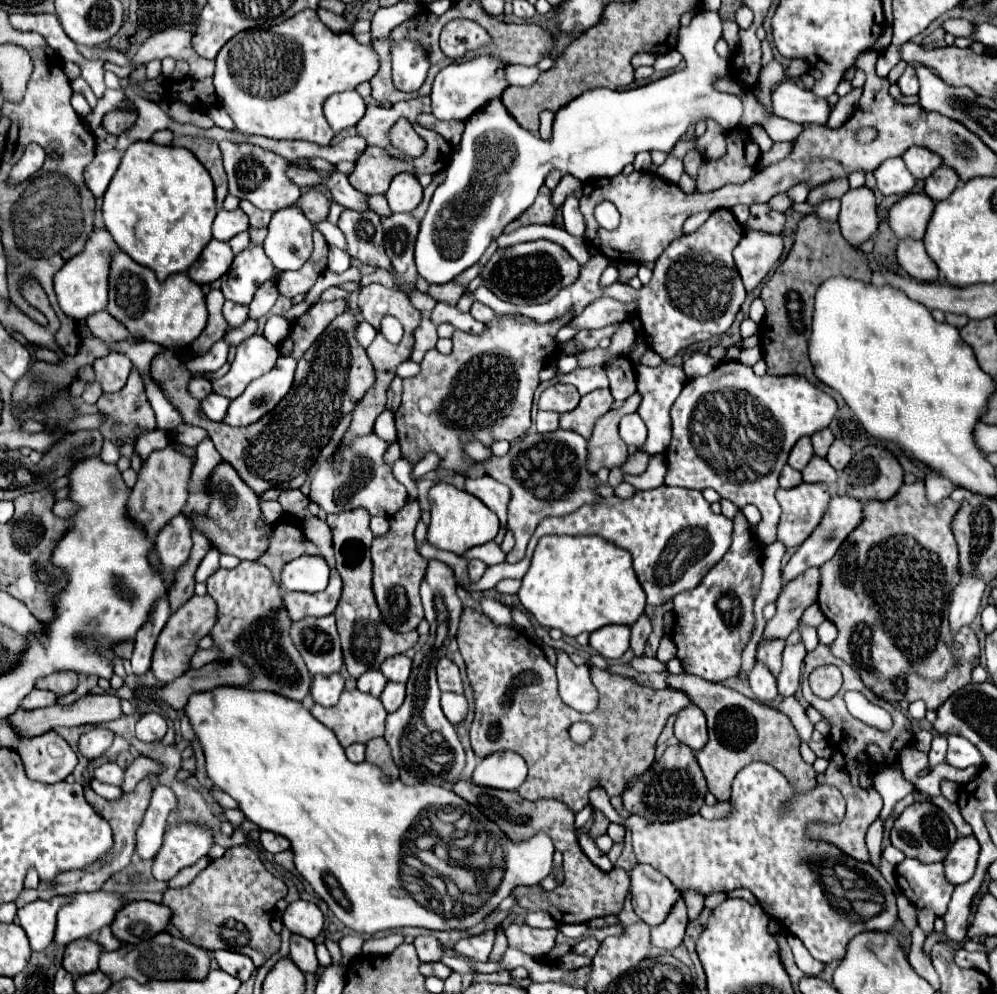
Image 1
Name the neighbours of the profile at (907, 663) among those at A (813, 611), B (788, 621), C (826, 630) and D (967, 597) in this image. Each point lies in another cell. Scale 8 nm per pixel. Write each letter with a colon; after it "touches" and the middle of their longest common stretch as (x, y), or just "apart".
A: touches (820, 610)
B: touches (820, 584)
C: touches (836, 628)
D: touches (947, 611)

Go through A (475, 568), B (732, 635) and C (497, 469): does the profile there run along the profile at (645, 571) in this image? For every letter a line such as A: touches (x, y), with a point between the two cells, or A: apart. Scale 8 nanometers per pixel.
A: touches (468, 574)
B: touches (701, 579)
C: touches (547, 517)

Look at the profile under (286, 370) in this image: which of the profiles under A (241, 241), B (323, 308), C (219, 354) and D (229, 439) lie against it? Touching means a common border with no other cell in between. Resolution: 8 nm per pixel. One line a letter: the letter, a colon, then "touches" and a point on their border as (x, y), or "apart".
A: apart
B: touches (291, 356)
C: apart
D: touches (267, 411)

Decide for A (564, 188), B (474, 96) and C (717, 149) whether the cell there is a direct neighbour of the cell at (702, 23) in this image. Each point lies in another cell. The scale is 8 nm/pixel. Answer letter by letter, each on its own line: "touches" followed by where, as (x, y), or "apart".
A: touches (573, 176)
B: touches (482, 107)
C: touches (672, 152)

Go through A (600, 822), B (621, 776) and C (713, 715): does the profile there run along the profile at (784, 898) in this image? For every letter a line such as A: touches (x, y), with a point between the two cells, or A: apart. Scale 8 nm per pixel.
A: touches (603, 814)
B: touches (597, 787)
C: touches (777, 770)

